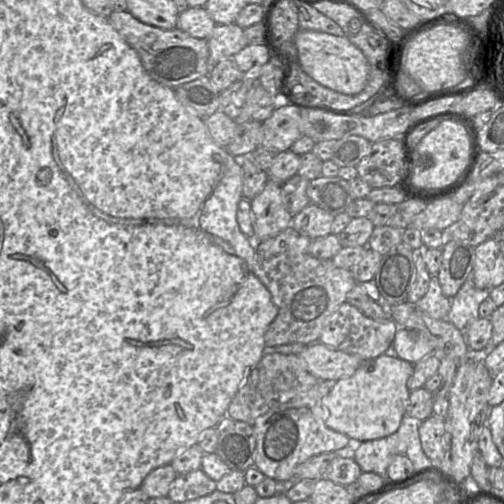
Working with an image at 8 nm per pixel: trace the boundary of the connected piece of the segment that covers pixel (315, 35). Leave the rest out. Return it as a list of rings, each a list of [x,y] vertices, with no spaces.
[[[299,30],[294,38],[297,61],[303,71],[319,84],[339,93],[354,95],[361,92],[368,79],[368,61],[362,51],[344,36]]]

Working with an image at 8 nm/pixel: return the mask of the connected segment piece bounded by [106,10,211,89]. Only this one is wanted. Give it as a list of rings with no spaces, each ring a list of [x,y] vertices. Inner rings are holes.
[[[113,11],[107,18],[109,25],[134,49],[148,75],[172,89],[185,83],[209,76],[209,48],[207,40],[197,39],[179,28],[164,30],[142,23],[130,12]]]

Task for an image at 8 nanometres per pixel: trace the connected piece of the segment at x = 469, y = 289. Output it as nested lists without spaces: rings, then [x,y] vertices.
[[[472,271],[471,276],[451,299],[451,308],[446,319],[464,333],[468,325],[479,318],[479,306],[489,298],[490,290],[475,287]]]

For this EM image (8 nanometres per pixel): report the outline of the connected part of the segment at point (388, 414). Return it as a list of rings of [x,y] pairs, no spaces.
[[[390,351],[372,360],[363,361],[352,375],[333,382],[329,393],[323,398],[326,426],[346,435],[353,443],[376,440],[393,434],[406,413],[410,393],[408,379],[413,373],[413,365]]]

